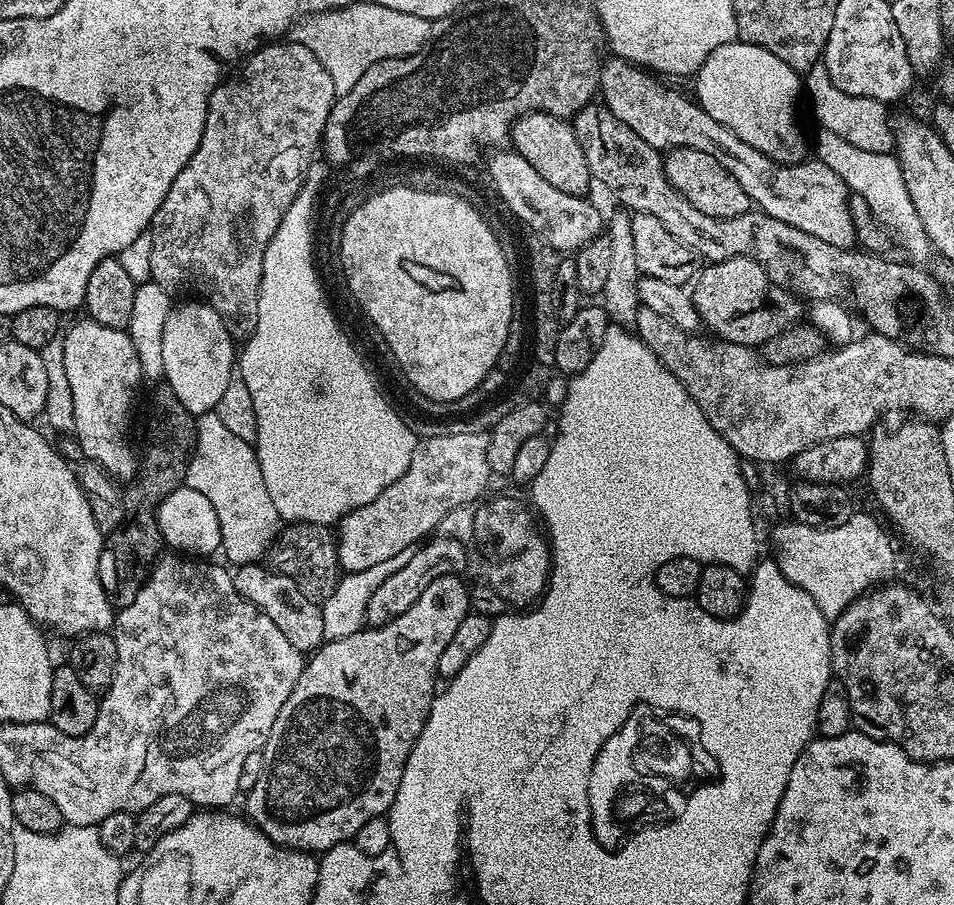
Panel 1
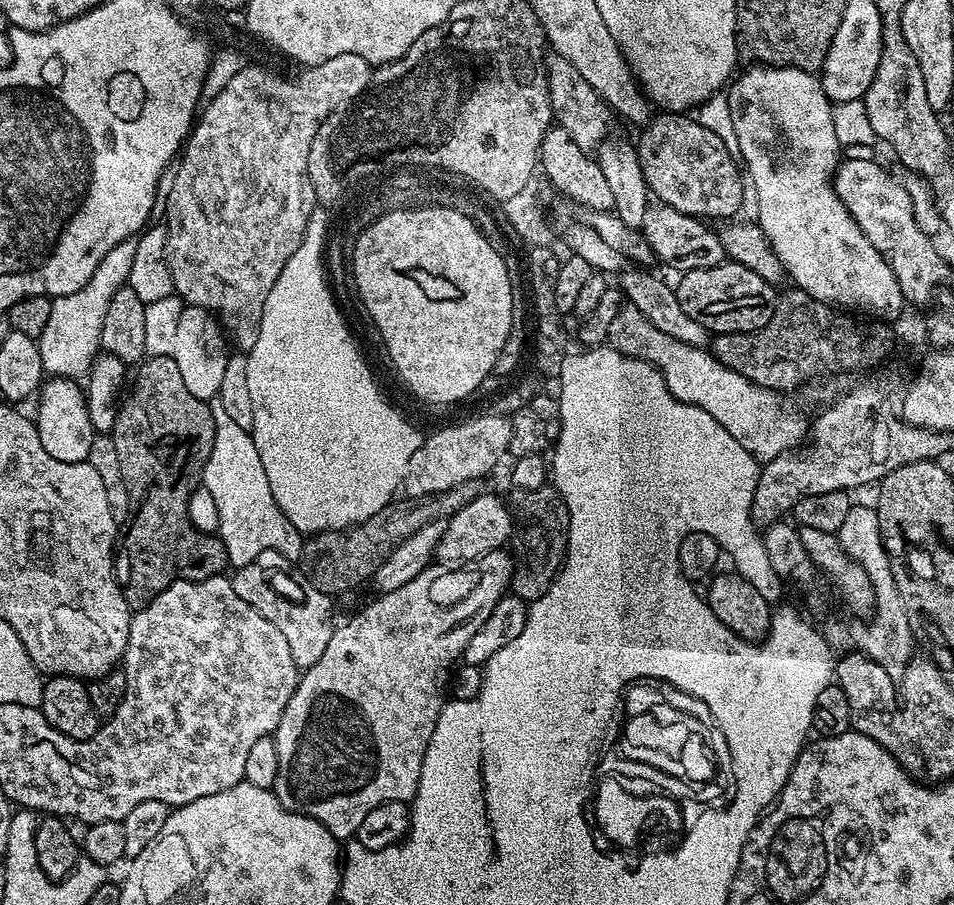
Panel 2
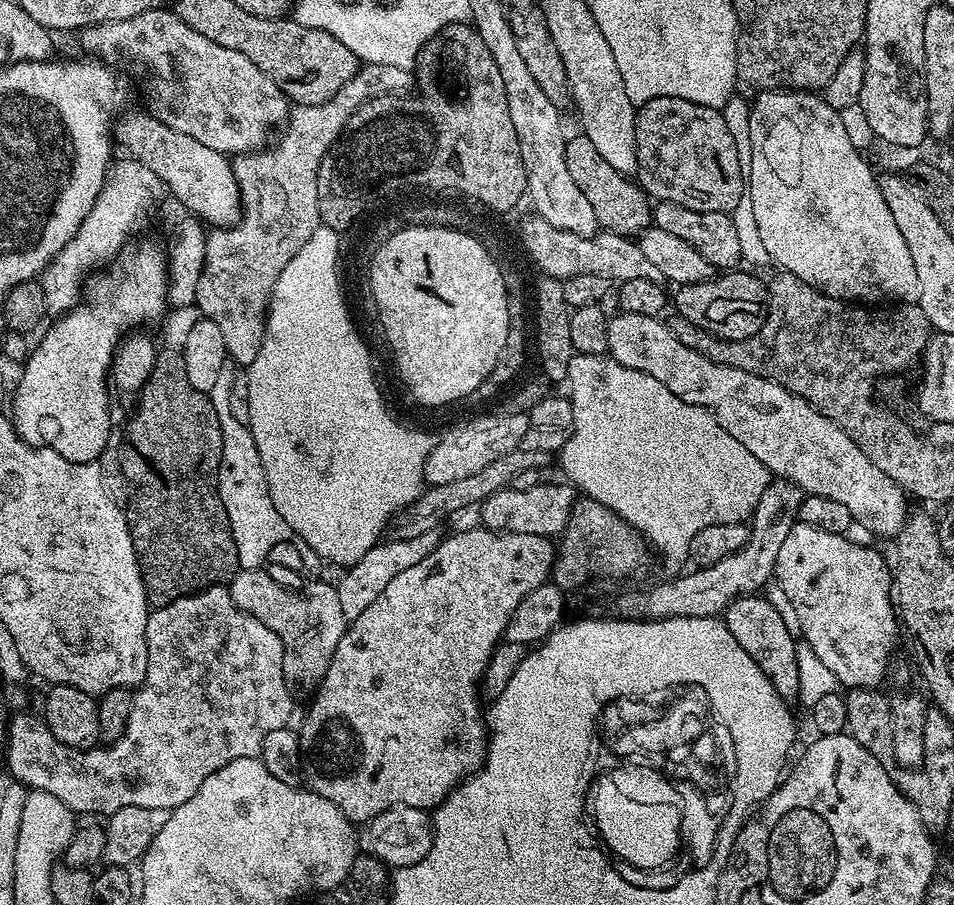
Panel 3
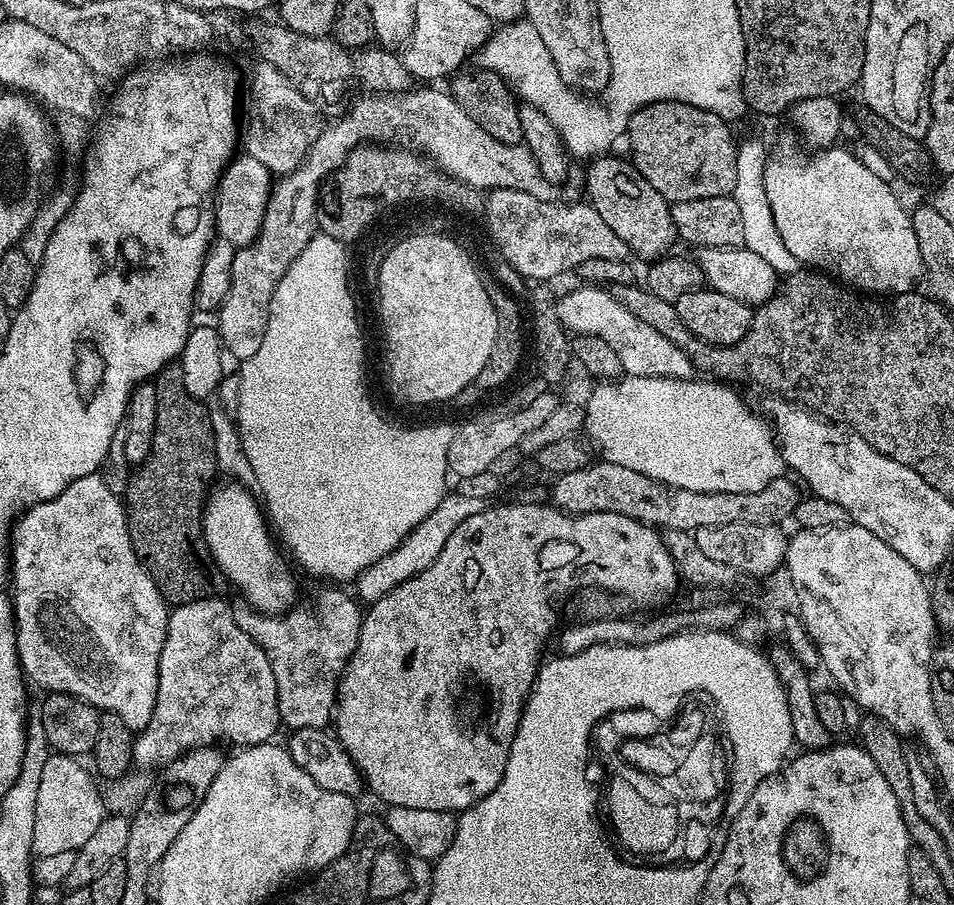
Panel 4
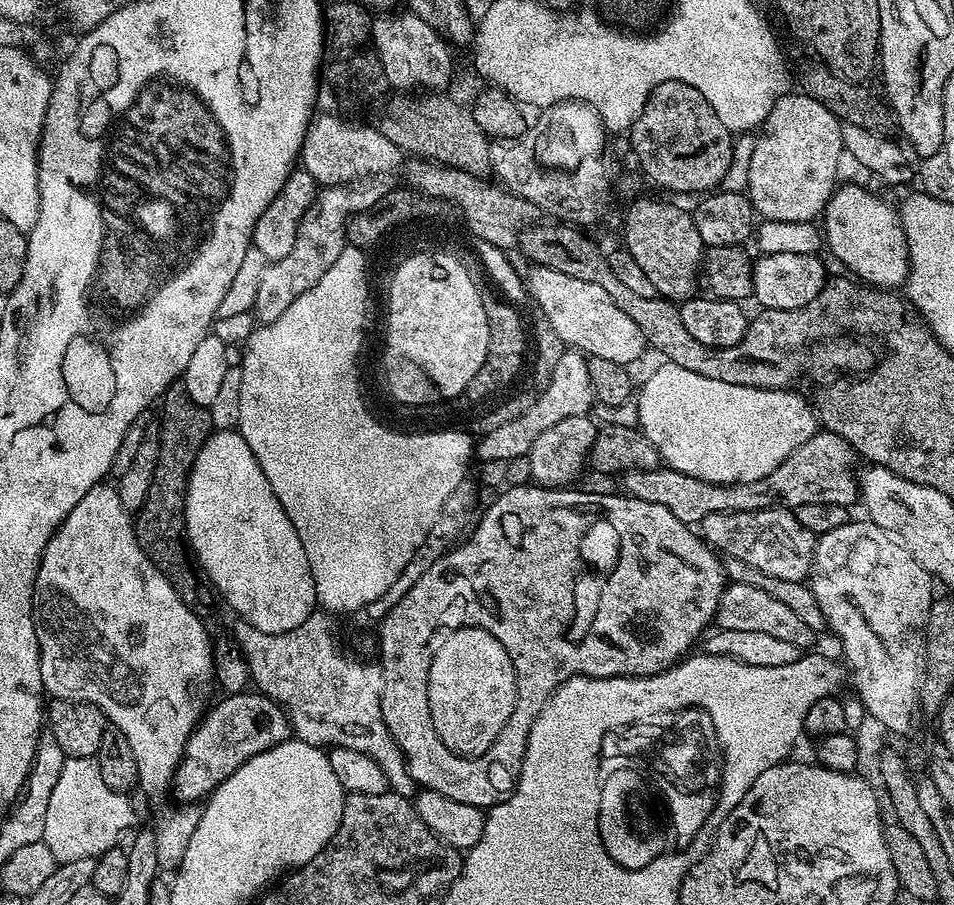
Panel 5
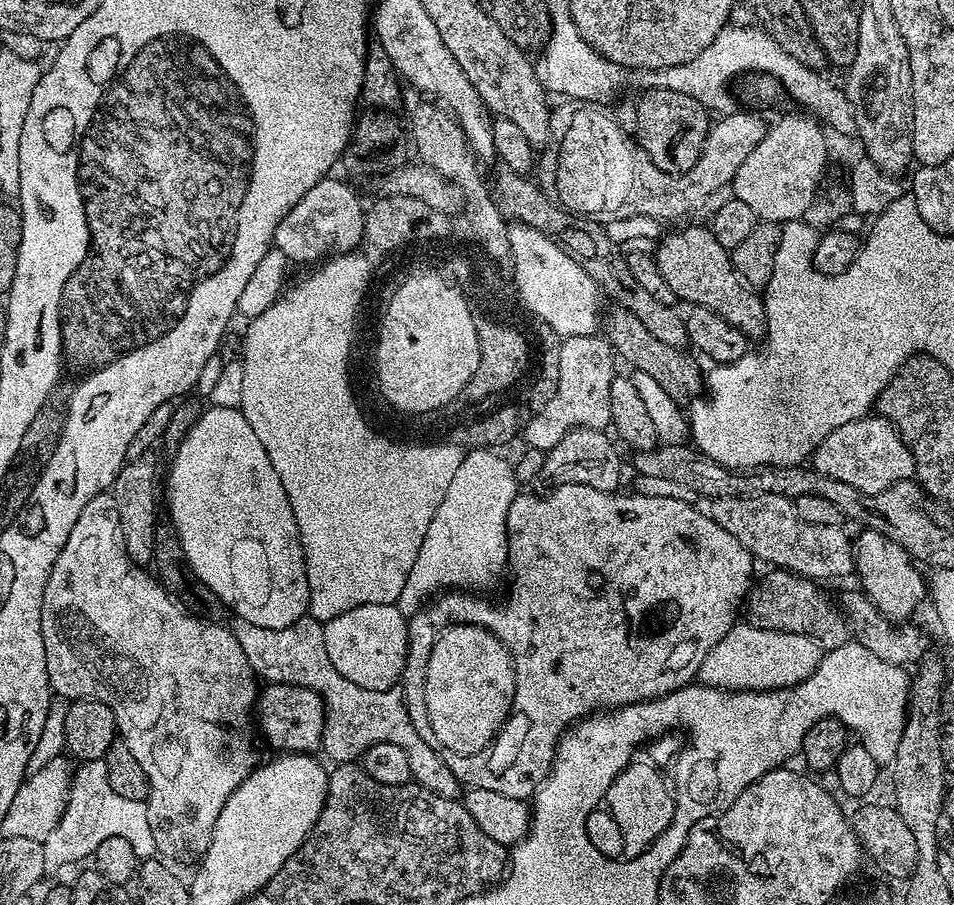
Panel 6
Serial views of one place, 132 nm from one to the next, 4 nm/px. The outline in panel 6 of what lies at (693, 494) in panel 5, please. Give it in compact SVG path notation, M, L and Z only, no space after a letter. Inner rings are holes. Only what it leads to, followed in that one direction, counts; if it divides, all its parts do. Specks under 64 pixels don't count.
M869 414L861 420L846 422L846 426L838 426L826 434L821 444L816 445L810 464L816 471L830 478L838 478L838 482L846 482L846 486L854 486L854 490L862 494L878 494L894 482L910 480L916 475L916 459L908 443L891 420L879 414Z

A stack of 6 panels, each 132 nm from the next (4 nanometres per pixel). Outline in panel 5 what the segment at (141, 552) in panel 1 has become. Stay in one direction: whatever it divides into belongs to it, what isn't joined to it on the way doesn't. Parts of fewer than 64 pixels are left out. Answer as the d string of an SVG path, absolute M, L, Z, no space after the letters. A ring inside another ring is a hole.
M180 382L171 384L165 390L159 408L164 417L158 421L158 462L154 466L150 494L146 494L144 505L134 516L138 546L142 546L142 550L151 558L157 570L168 579L170 586L174 586L174 590L182 598L182 602L186 602L189 610L201 618L208 618L215 610L216 604L218 605L218 593L204 567L192 555L192 543L188 540L184 517L184 493L188 490L188 479L198 458L198 450L214 431L211 414L209 409L198 406L198 402L194 402L190 394L186 394L184 385Z

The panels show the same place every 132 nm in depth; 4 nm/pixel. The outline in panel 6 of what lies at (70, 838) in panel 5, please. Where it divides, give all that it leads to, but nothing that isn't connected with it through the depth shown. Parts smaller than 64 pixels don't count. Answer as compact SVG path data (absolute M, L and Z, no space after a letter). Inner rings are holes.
M104 759L86 760L73 771L70 798L58 826L54 826L54 830L50 830L50 834L42 842L44 867L52 873L67 864L76 864L87 856L89 859L98 850L98 842L106 838L126 838L126 842L134 846L137 858L152 858L157 855L154 834L150 830L147 803L114 794L110 778L106 778Z

